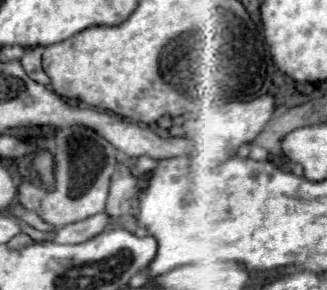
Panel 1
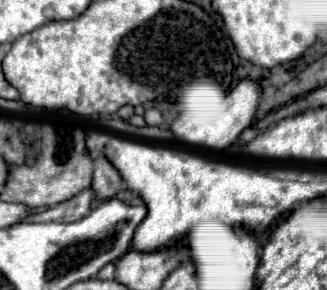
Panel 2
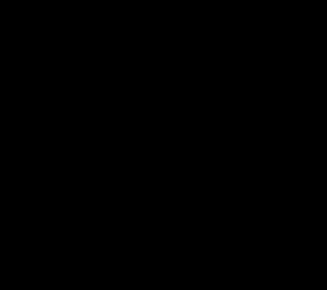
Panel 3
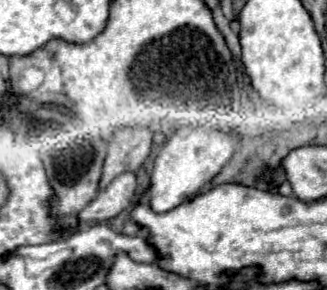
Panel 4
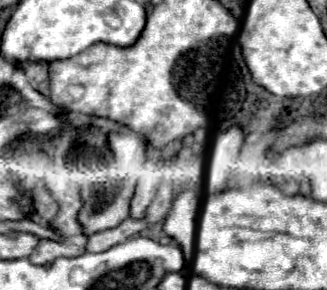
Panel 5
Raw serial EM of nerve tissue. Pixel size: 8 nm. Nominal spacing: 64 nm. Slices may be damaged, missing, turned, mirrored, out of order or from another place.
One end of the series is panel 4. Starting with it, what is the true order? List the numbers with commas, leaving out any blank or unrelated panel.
4, 5, 1, 2

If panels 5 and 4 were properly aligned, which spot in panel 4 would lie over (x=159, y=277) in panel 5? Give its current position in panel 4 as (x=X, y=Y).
(x=117, y=269)

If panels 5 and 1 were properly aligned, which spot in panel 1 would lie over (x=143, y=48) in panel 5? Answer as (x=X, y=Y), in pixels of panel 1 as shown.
(x=136, y=34)

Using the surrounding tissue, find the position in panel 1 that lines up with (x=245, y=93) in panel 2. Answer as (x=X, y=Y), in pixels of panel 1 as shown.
(x=270, y=95)

